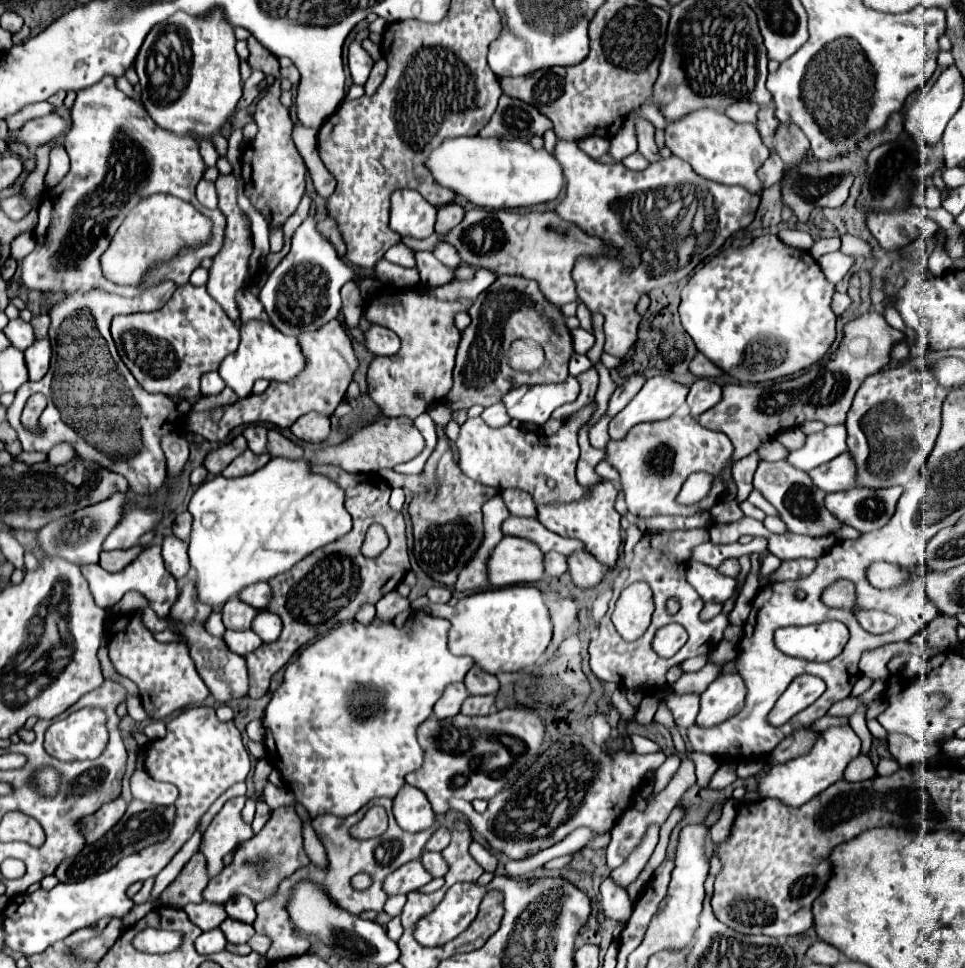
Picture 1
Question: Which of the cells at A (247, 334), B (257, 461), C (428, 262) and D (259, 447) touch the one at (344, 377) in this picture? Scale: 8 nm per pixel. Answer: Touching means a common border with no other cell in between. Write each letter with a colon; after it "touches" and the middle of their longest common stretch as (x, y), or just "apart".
A: touches (304, 368)
B: apart
C: apart
D: touches (256, 422)

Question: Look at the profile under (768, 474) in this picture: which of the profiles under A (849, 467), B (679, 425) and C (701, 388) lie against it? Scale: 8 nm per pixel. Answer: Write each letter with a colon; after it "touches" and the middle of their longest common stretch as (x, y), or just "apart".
A: touches (815, 483)
B: apart
C: apart

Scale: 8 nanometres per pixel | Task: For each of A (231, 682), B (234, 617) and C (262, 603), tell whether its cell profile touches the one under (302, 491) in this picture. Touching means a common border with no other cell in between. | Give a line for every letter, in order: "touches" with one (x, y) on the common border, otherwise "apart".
A: touches (200, 600)
B: touches (229, 601)
C: touches (251, 585)

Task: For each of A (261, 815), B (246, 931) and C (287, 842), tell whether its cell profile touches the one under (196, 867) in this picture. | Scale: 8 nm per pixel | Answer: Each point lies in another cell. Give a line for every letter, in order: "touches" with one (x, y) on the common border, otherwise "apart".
A: apart
B: apart
C: touches (204, 889)

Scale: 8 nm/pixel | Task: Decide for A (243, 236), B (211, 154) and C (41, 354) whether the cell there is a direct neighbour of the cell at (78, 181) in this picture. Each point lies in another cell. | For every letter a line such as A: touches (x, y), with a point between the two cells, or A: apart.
A: touches (225, 231)
B: touches (200, 154)
C: apart

